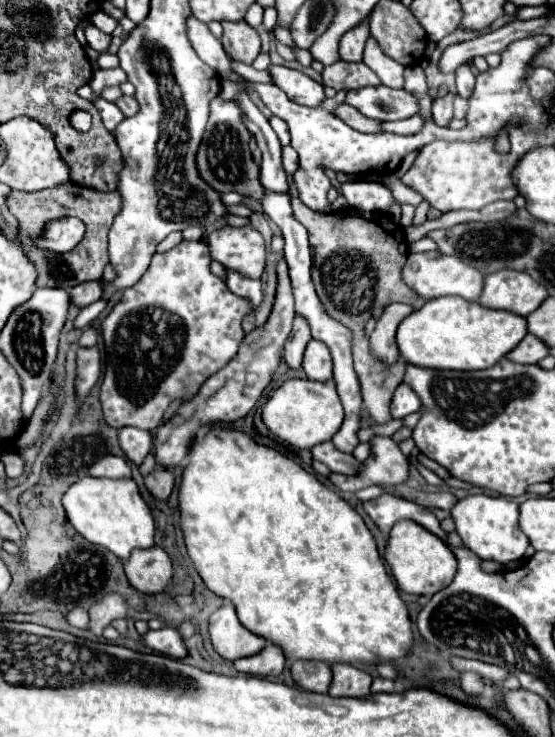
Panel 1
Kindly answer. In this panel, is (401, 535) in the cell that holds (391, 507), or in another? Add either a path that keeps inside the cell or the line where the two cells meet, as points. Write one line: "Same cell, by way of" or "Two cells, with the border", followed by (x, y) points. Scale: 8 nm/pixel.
Two cells, with the border (388, 536), (394, 524), (402, 520), (413, 520), (416, 524), (420, 524), (428, 532), (431, 532), (448, 545)

